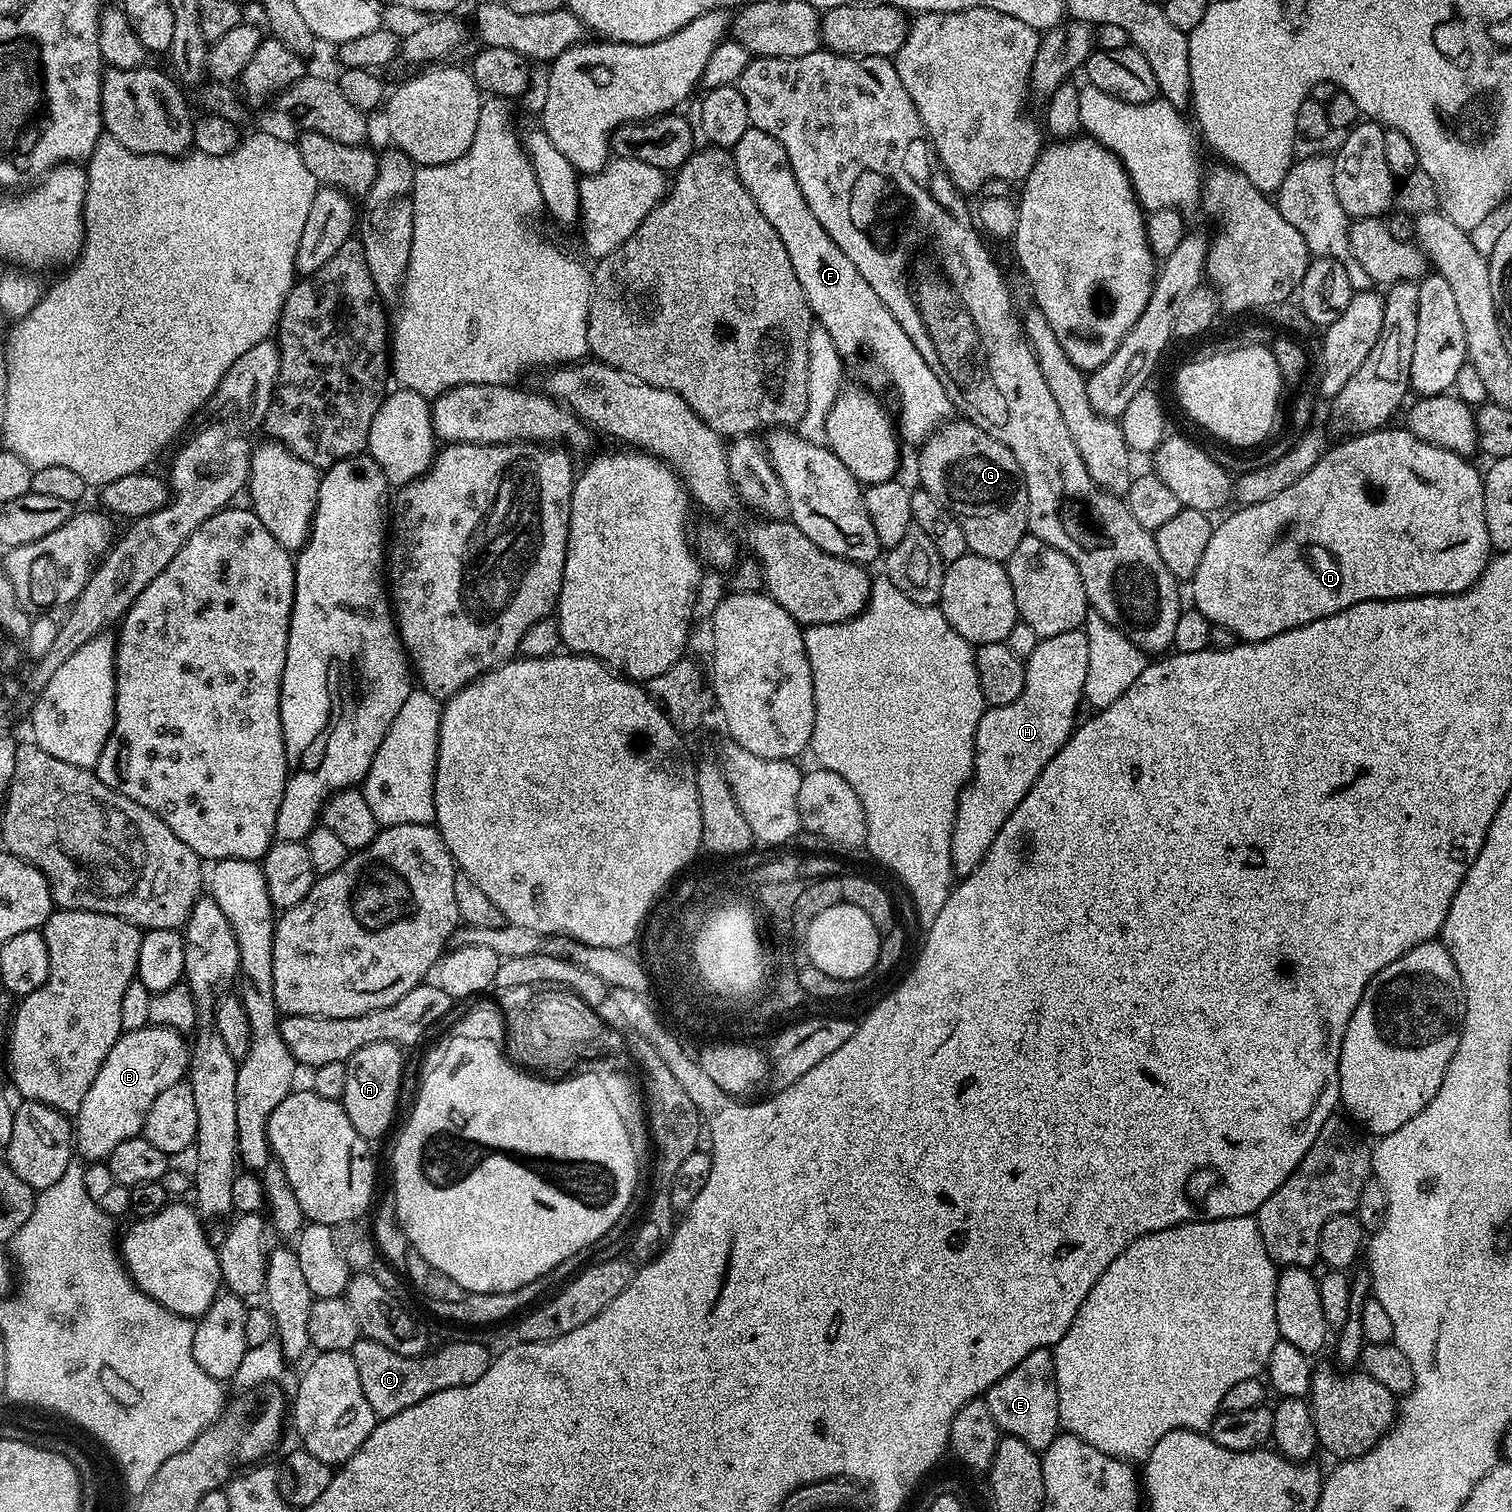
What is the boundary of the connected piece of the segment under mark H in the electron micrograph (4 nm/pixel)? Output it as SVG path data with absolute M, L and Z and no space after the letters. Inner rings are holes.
M1080 628L1070 630L1066 634L1045 636L1038 646L1034 646L1034 654L1030 654L1024 665L1022 694L1018 694L1018 698L1014 698L1014 702L1006 706L989 707L982 714L976 731L976 757L972 778L960 793L960 801L956 807L956 824L952 828L952 863L957 877L969 876L980 865L994 838L998 838L998 830L1002 830L1006 818L1014 814L1018 802L1026 798L1038 774L1042 774L1044 767L1071 738L1077 723L1076 711L1079 710L1080 704L1082 708L1086 666L1090 666L1090 642Z

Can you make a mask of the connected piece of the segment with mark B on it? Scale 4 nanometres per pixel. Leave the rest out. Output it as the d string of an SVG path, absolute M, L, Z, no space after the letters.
M149 1026L124 1032L106 1054L94 1086L86 1090L86 1098L74 1114L75 1151L81 1152L85 1161L104 1162L118 1142L141 1135L154 1098L185 1079L189 1051L189 1041L172 1028Z

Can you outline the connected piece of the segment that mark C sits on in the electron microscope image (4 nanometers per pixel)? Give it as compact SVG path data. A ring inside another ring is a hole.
M361 1338L352 1347L351 1354L354 1366L358 1366L358 1382L362 1382L362 1394L366 1394L366 1402L370 1402L370 1410L374 1410L376 1417L383 1418L406 1410L406 1406L422 1402L422 1398L438 1390L478 1382L478 1378L486 1374L494 1359L493 1353L488 1351L489 1345L470 1338L460 1340L457 1344L448 1344L437 1352L429 1351L423 1356L403 1356L394 1354L394 1350L386 1350L386 1346L378 1342Z

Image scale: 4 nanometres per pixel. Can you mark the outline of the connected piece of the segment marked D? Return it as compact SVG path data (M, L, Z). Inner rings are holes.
M1385 426L1375 432L1361 432L1353 435L1352 440L1344 440L1340 445L1329 447L1320 461L1294 486L1282 490L1274 498L1257 504L1245 504L1237 507L1237 512L1229 511L1224 521L1217 523L1212 529L1210 543L1202 553L1202 562L1198 562L1198 570L1192 575L1191 603L1213 624L1221 624L1236 632L1241 641L1269 640L1286 630L1294 630L1314 622L1318 618L1326 618L1330 614L1338 614L1342 610L1354 607L1358 602L1367 600L1401 600L1407 596L1452 596L1455 592L1464 592L1476 583L1476 579L1488 565L1490 553L1493 551L1490 534L1486 530L1486 510L1484 509L1484 481L1481 469L1476 469L1471 459L1454 454L1445 448L1422 442L1407 427L1392 428Z

